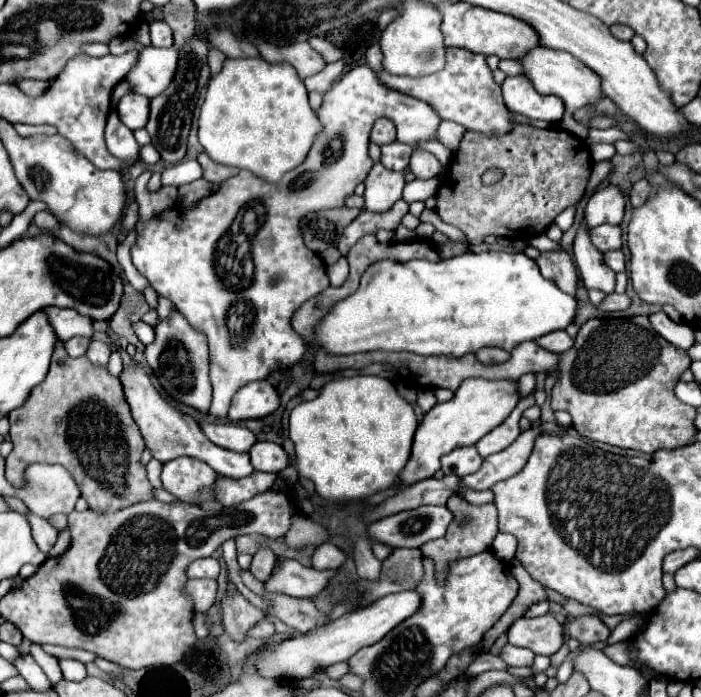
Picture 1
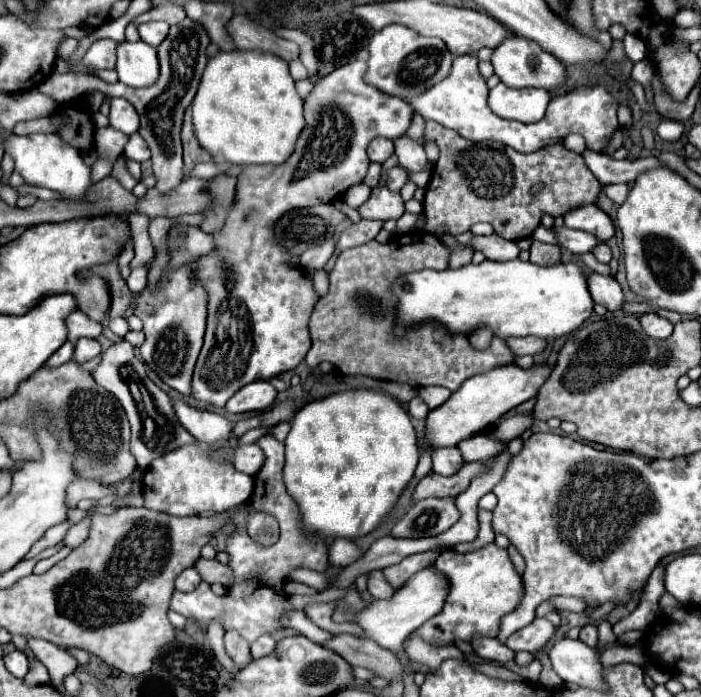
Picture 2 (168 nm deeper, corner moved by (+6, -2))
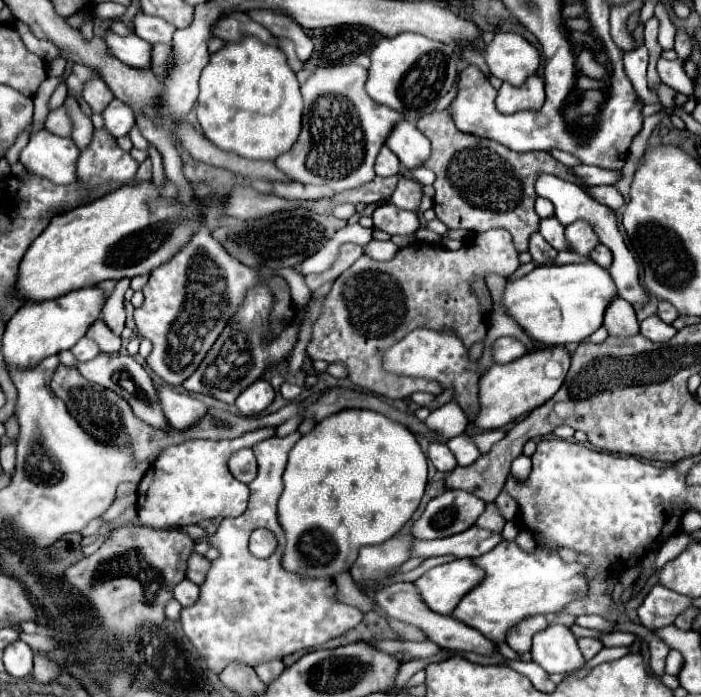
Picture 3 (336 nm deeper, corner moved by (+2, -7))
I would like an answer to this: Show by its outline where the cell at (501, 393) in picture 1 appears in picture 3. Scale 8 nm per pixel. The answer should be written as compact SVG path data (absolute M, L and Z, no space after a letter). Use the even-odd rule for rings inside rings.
M548 347L540 351L530 351L524 357L508 363L508 365L492 365L478 383L478 403L480 411L476 415L468 415L470 425L490 431L504 427L518 419L524 413L530 413L538 405L546 403L562 385L566 371L570 367L570 355L564 347Z

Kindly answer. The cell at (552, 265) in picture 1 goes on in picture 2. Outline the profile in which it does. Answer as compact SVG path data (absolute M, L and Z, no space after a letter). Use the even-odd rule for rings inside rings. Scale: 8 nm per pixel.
M534 240L530 246L530 262L540 266L552 266L560 262L560 246L558 244L544 244Z

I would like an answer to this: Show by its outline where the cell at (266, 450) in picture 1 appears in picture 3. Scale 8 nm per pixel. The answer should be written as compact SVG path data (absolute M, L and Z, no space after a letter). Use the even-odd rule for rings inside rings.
M240 449L240 451L236 451L236 453L230 457L228 467L230 467L232 475L234 475L238 481L242 481L242 483L254 481L256 471L258 471L258 467L256 467L256 457L254 457L252 449Z

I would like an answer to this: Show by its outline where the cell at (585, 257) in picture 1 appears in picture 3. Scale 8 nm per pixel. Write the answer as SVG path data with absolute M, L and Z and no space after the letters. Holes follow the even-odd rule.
M614 297L606 309L604 325L610 335L636 335L638 319L636 319L634 307L626 303L626 299Z

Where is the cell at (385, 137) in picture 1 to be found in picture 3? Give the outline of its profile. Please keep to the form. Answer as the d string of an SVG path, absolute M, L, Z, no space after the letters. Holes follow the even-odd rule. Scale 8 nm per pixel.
M384 145L376 157L376 175L380 177L390 177L390 175L398 175L400 171L400 163L398 157Z

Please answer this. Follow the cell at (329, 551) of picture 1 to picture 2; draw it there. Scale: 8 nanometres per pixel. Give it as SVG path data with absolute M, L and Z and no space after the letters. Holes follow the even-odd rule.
M336 538L332 542L332 548L330 548L330 556L328 556L328 562L336 568L344 568L344 566L350 566L352 562L356 562L358 558L364 556L364 550L360 550L356 546L356 542L352 540L342 540L342 538Z

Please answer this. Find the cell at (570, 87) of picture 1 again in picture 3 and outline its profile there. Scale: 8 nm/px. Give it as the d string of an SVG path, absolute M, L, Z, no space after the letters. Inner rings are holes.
M496 33L484 49L490 73L510 85L520 87L528 77L538 75L540 53L518 33Z

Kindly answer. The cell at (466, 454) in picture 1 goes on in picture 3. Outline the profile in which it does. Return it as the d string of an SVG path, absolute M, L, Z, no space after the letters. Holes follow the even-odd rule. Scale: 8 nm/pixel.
M430 443L428 457L434 463L434 467L438 471L442 471L442 473L448 473L448 471L452 471L452 469L458 467L456 457L452 455L452 451L446 445L442 445L442 443Z

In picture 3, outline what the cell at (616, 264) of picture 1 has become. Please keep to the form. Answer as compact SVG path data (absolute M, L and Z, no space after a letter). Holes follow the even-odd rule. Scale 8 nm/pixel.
M598 245L598 247L590 253L590 259L592 259L594 263L598 263L600 267L608 269L610 263L612 263L612 253L610 253L610 249L608 249L606 245Z

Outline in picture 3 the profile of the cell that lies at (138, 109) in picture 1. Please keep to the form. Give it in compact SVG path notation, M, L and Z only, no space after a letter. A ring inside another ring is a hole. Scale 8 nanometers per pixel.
M112 99L110 105L104 109L102 117L106 123L106 131L114 137L124 137L134 127L134 111L120 99Z

